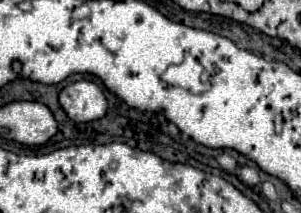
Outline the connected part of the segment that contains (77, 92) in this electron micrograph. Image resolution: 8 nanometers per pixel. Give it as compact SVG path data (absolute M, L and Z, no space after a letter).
M85 79L66 85L60 91L58 101L72 121L96 121L106 115L108 107L102 89Z

